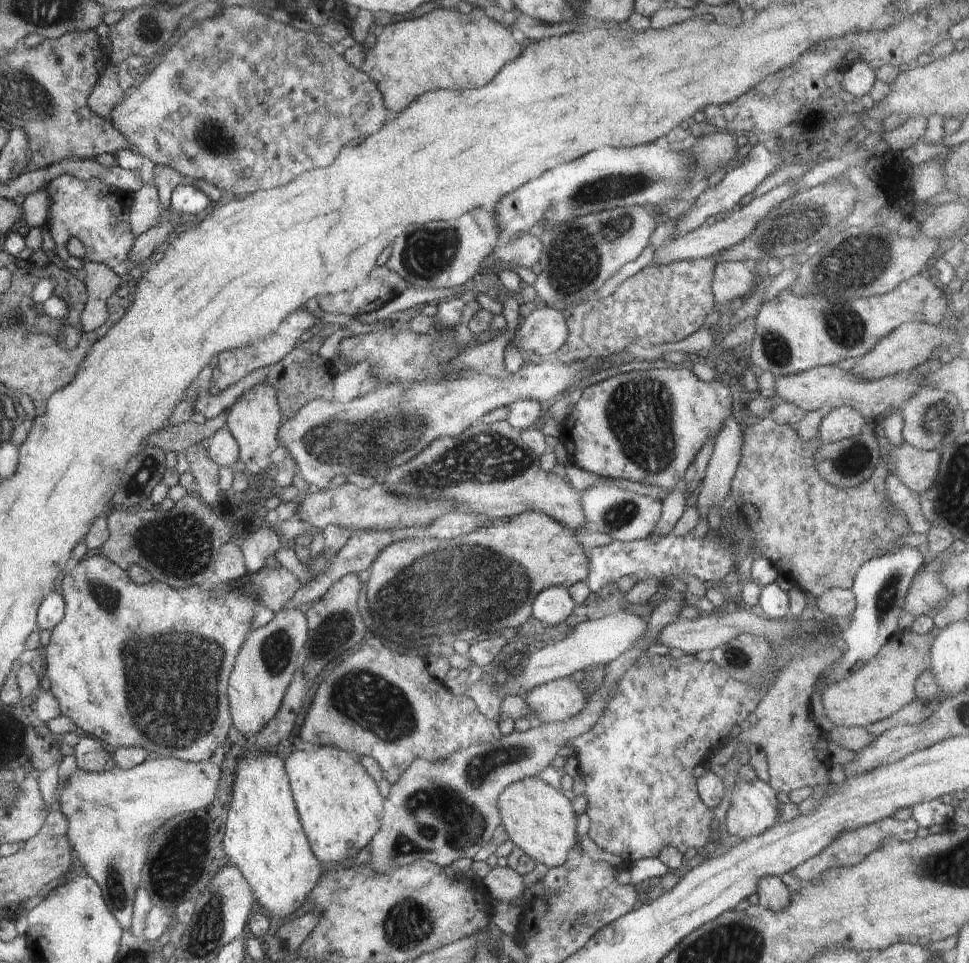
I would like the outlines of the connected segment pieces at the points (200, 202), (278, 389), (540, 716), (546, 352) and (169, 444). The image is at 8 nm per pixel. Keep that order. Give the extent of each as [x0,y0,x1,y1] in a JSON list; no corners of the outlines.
[[171,181,212,219],[265,349,334,420],[524,677,587,723],[510,304,568,357],[152,409,229,453]]

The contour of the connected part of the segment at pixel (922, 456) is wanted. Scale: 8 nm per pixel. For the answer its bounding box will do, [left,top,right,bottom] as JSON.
[892,442,940,495]

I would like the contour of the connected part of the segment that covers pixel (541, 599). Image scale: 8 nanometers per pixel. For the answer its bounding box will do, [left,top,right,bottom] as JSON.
[531,586,575,626]

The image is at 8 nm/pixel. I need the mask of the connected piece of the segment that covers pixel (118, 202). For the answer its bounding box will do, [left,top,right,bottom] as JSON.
[46,174,135,272]

